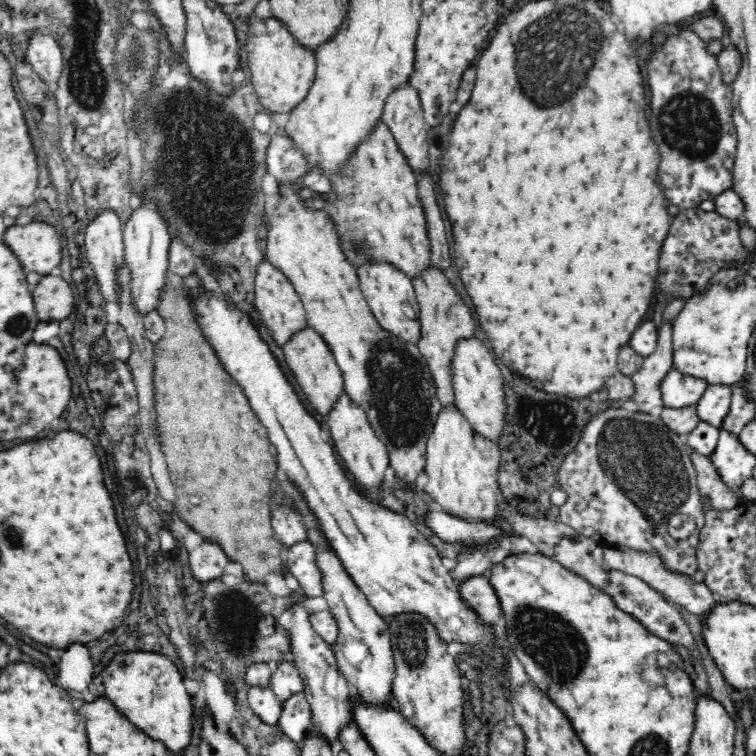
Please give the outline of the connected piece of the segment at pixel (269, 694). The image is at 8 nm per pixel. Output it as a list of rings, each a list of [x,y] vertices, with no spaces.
[[[252,686],[247,689],[247,701],[251,711],[266,725],[277,725],[281,717],[282,703],[270,686]]]

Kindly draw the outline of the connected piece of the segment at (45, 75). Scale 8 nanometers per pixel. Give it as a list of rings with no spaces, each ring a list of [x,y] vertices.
[[[34,30],[36,34],[30,34],[30,44],[28,44],[27,60],[34,66],[34,72],[48,84],[48,82],[57,82],[62,74],[62,52],[56,44],[56,40],[48,34],[40,34],[38,30]]]

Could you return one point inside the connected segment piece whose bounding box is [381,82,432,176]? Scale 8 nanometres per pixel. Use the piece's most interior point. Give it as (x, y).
(403, 115)

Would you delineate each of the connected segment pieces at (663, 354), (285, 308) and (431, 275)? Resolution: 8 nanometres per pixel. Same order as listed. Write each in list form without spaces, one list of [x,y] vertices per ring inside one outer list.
[[[662,321],[657,331],[657,344],[650,356],[643,357],[644,362],[636,374],[630,378],[634,383],[634,402],[640,413],[653,414],[663,408],[660,392],[662,378],[673,366],[674,347],[672,347],[672,322]]]
[[[265,259],[256,266],[254,296],[254,304],[262,320],[264,320],[264,326],[272,332],[278,346],[283,347],[296,332],[306,328],[306,309],[302,299],[295,291],[293,284],[286,278],[286,275]]]
[[[428,266],[424,272],[420,272],[418,278],[412,280],[415,288],[415,297],[419,306],[420,340],[417,342],[420,354],[430,367],[432,378],[436,387],[436,394],[440,404],[453,406],[454,387],[452,378],[452,356],[456,350],[456,344],[460,338],[472,338],[474,336],[474,320],[468,310],[468,306],[456,298],[456,292],[448,278],[435,266]]]

